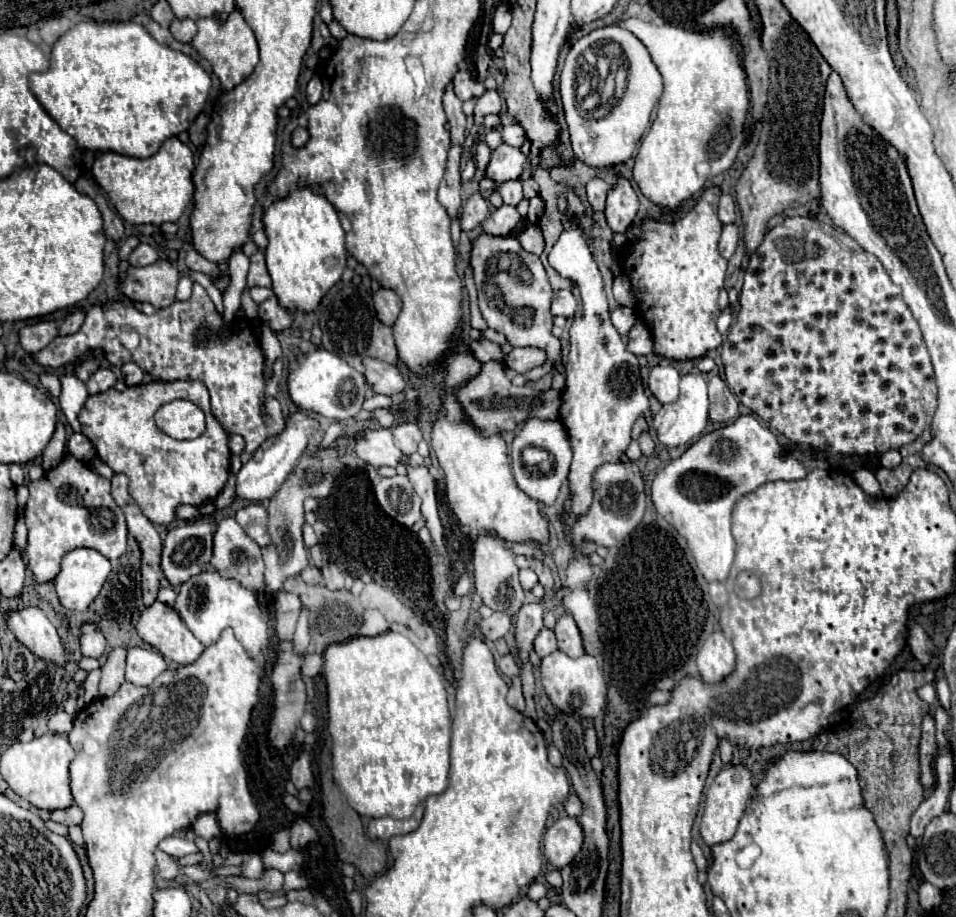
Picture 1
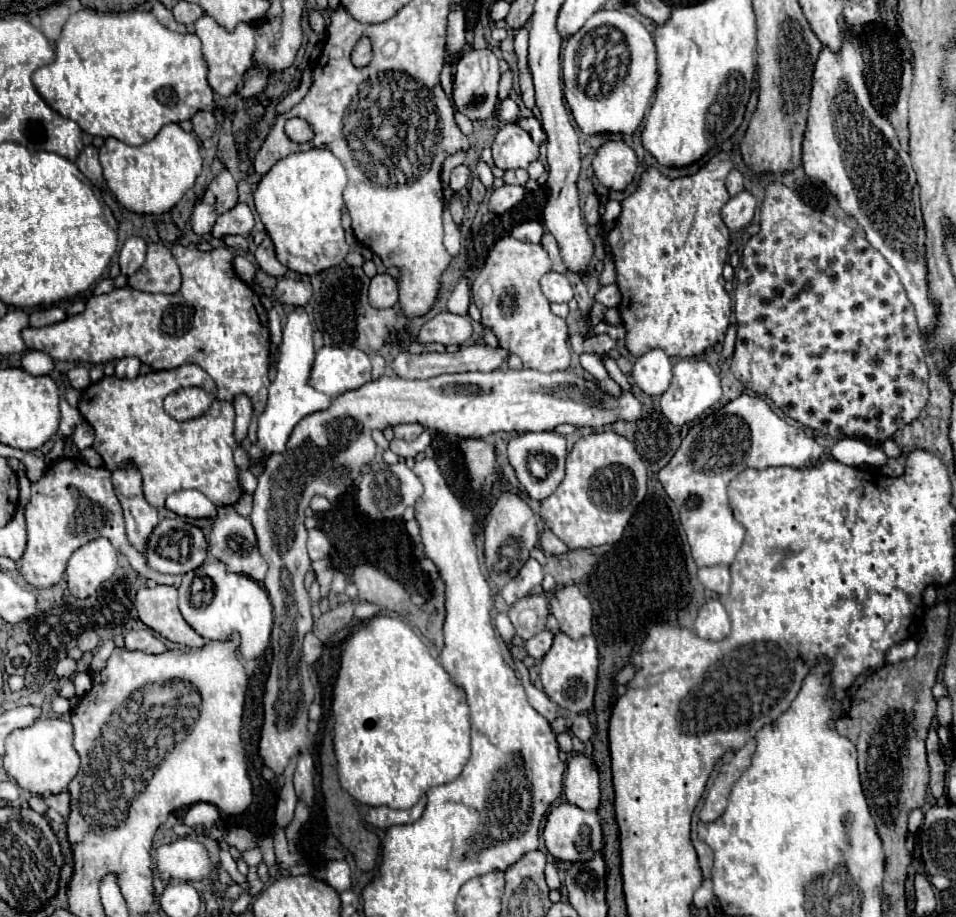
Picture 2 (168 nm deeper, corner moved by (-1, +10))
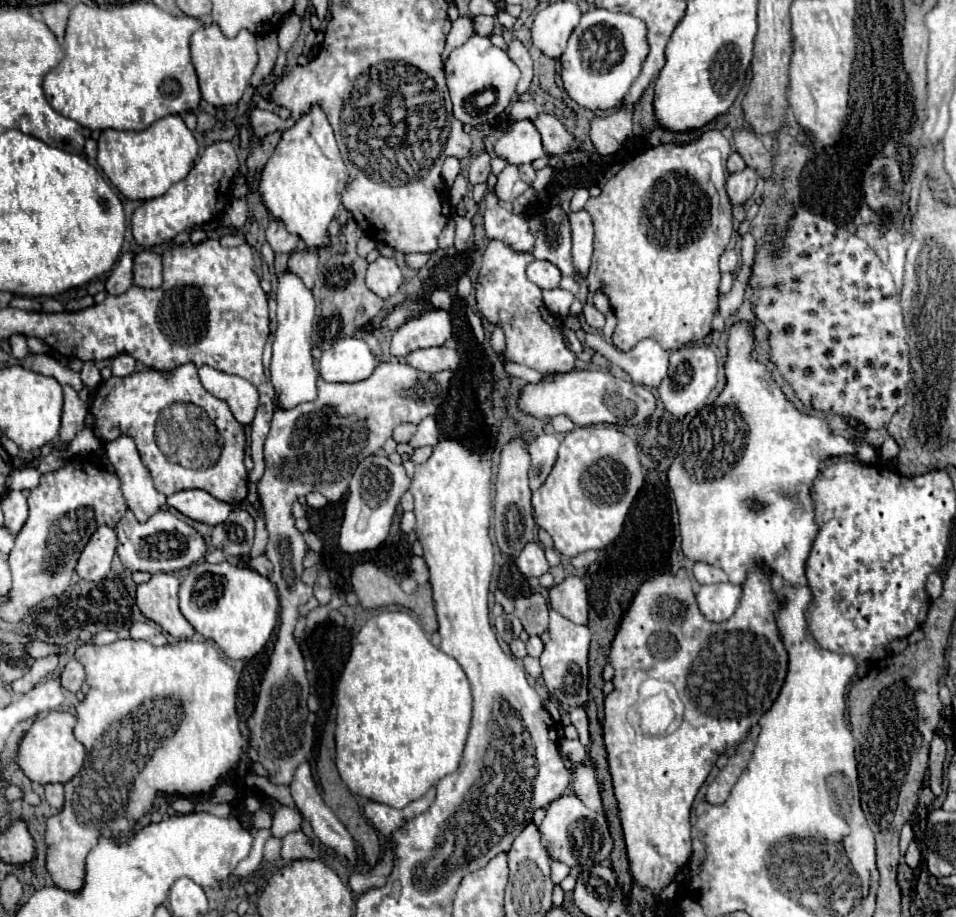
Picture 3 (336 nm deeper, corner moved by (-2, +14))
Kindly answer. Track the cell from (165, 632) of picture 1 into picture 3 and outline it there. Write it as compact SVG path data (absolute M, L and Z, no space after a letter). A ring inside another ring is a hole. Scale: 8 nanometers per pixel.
M154 574L150 582L138 586L136 604L146 618L160 624L170 636L182 640L192 638L194 628L178 610L178 586L180 580L176 574Z

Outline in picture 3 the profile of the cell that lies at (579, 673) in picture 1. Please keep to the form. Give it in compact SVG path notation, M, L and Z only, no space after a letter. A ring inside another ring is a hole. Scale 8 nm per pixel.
M550 610L550 642L544 646L540 656L544 684L560 704L584 706L588 700L588 652L592 634L586 626L576 626L568 618Z

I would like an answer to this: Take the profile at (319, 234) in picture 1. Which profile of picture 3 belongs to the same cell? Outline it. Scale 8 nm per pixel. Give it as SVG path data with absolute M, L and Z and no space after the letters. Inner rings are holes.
M320 108L310 110L286 130L268 158L260 180L258 194L266 210L284 222L290 234L296 234L308 248L330 248L330 222L338 214L340 194L348 182L348 170L338 152L332 128Z

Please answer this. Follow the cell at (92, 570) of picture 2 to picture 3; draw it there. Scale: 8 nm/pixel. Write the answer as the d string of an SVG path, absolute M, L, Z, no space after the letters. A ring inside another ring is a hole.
M100 526L92 538L88 540L88 544L84 546L78 564L76 564L76 572L82 580L102 580L112 566L112 558L116 554L116 532L108 526Z

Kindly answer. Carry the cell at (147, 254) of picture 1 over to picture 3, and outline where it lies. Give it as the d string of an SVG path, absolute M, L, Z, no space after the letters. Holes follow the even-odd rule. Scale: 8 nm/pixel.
M124 252L120 256L118 266L112 270L110 278L106 280L108 294L122 294L132 286L132 262L134 262L132 252Z

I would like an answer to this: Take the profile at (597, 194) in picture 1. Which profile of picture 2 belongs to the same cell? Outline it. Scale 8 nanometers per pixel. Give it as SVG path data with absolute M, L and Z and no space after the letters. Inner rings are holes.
M595 194L587 196L587 202L583 206L583 218L589 226L599 224L599 198Z

